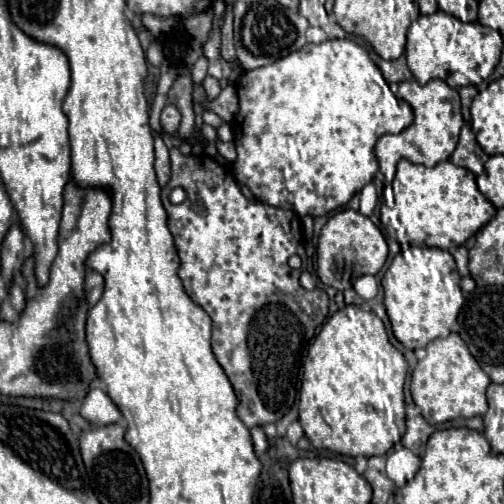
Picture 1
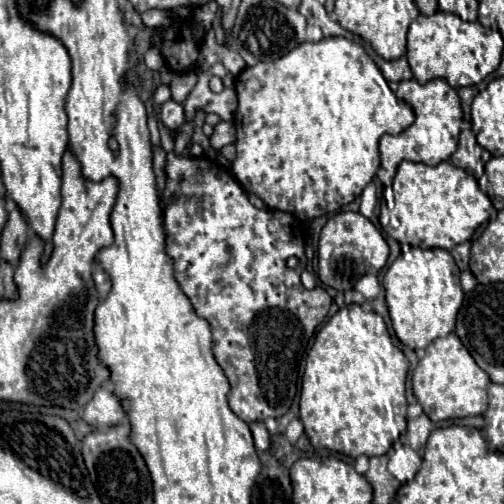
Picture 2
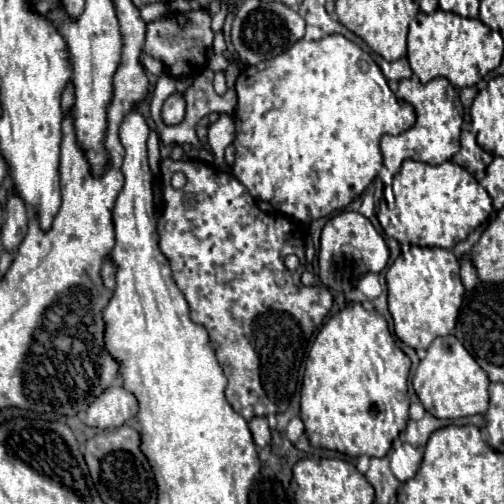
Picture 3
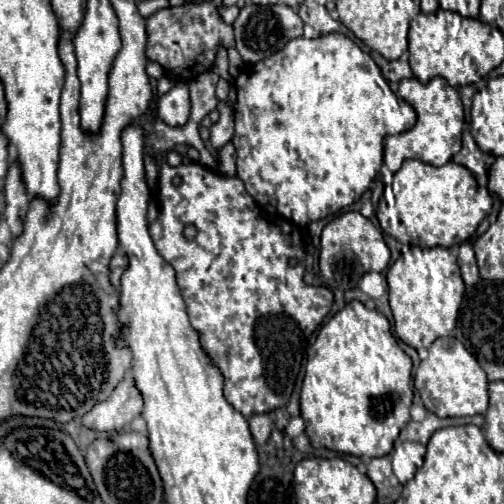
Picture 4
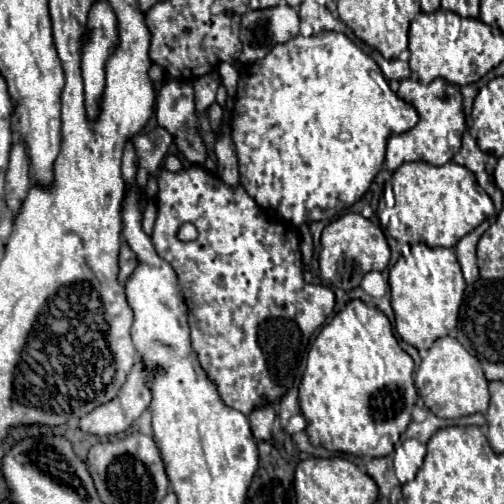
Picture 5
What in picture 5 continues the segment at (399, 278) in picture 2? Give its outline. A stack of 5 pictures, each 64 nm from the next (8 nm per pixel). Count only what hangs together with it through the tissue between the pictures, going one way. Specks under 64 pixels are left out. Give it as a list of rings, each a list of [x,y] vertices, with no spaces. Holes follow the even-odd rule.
[[[415,244],[410,256],[402,256],[388,274],[390,300],[396,320],[398,336],[418,350],[428,350],[434,340],[448,336],[456,328],[458,308],[464,296],[464,278],[454,250],[430,248],[426,244]]]

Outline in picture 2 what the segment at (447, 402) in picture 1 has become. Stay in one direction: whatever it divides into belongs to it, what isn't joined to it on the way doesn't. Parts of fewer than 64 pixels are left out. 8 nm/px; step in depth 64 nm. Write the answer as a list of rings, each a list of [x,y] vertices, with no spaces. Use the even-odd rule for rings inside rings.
[[[456,334],[436,338],[432,344],[428,344],[426,356],[418,362],[412,374],[412,392],[432,422],[484,414],[488,408],[488,384],[488,374],[472,360],[470,352]]]

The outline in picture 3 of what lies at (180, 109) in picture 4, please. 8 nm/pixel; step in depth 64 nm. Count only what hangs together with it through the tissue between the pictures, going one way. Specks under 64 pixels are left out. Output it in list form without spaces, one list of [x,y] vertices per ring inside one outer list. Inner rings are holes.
[[[172,94],[164,106],[162,106],[162,120],[164,124],[172,126],[172,124],[180,124],[184,120],[184,112],[186,112],[186,104],[184,98],[178,94]]]

